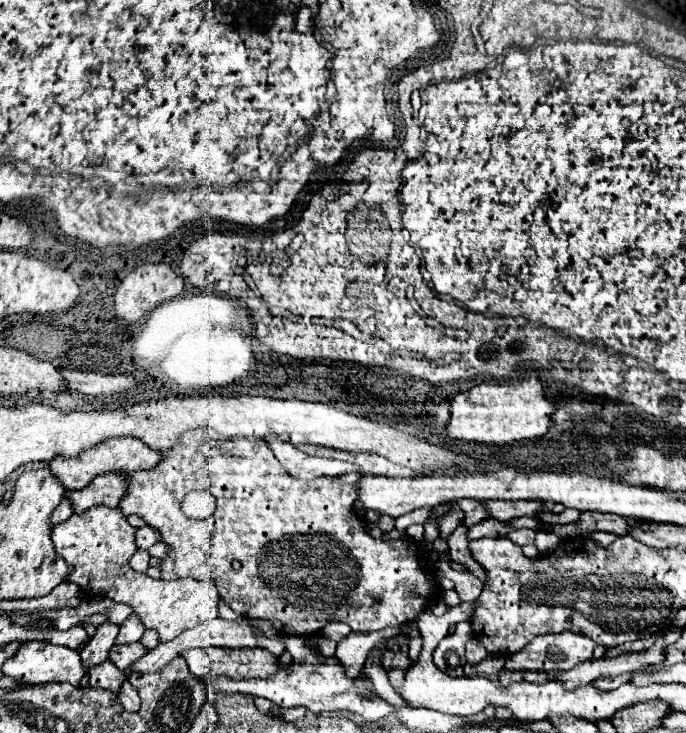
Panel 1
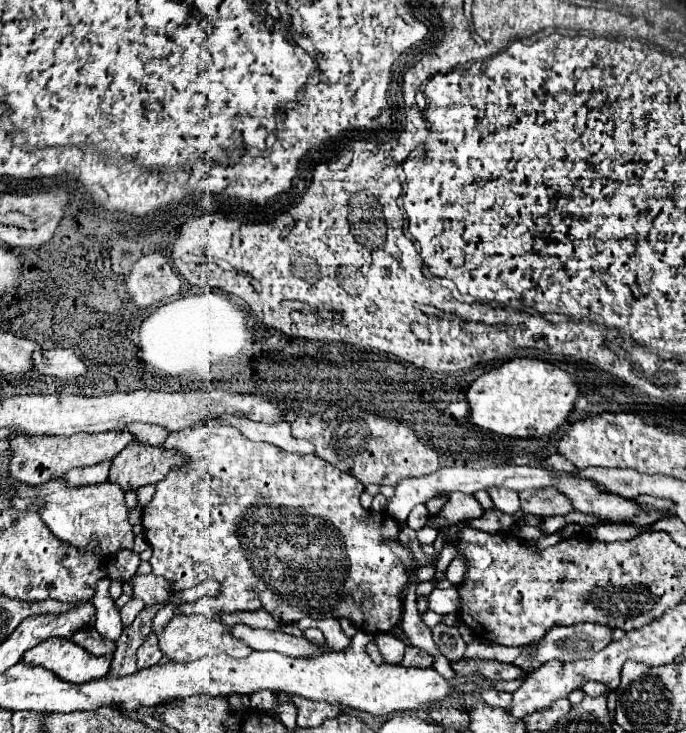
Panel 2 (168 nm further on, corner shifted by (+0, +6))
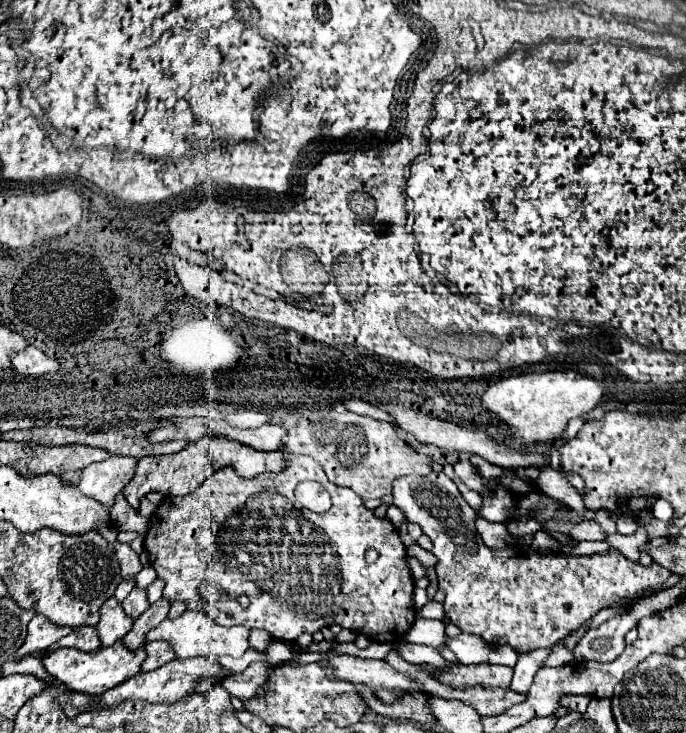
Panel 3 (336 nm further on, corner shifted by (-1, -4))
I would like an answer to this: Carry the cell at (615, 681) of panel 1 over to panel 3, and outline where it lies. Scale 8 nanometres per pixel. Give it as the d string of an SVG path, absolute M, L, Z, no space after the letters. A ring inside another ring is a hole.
M565 695L563 699L561 699L561 705L563 707L569 707L571 711L583 711L583 709L587 709L587 705L589 705L589 697L583 697L583 695Z

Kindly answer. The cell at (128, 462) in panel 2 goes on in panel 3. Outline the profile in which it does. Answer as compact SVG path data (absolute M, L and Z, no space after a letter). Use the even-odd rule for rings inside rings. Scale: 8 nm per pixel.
M209 435L209 437L203 437L195 443L189 443L183 451L173 453L173 455L141 457L137 461L135 475L123 487L123 495L131 503L131 507L138 512L140 501L147 493L157 491L161 495L187 495L193 489L197 489L207 479L207 475L211 475L213 471L217 471L225 465L233 465L235 471L243 477L255 477L265 471L281 471L283 469L283 453L281 451L271 451L271 453L255 451L247 445L237 443L237 441Z

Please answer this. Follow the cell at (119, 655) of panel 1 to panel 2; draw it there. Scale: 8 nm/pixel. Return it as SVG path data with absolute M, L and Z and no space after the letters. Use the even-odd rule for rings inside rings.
M150 633L150 637L146 637L146 641L140 645L138 649L138 667L148 667L148 665L156 665L162 661L162 651L158 649L158 639L154 633Z

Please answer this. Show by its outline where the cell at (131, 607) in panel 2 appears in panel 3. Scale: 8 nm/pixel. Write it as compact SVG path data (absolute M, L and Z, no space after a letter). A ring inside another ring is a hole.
M133 589L121 605L123 605L125 613L135 621L143 611L147 611L147 607L149 607L151 603L147 601L147 593L145 593L143 589Z

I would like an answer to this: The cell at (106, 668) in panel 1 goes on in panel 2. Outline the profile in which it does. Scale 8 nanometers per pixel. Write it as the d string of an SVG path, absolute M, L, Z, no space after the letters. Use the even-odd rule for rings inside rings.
M94 627L80 629L80 631L72 633L68 639L74 641L76 645L84 647L92 655L108 655L108 653L114 653L114 641L108 641L108 639L100 637L100 633Z

